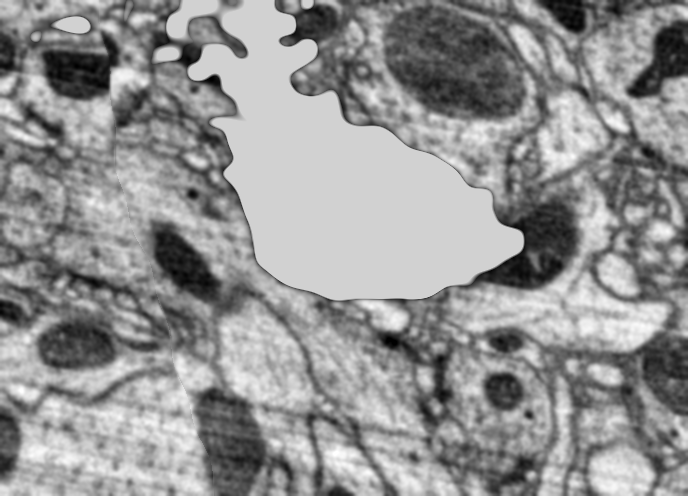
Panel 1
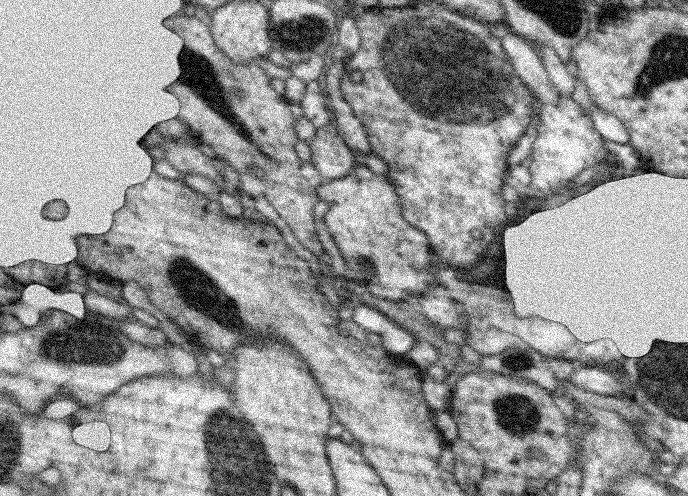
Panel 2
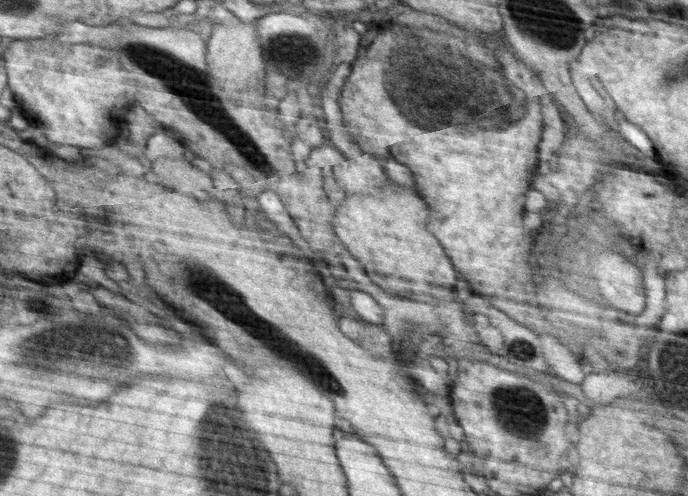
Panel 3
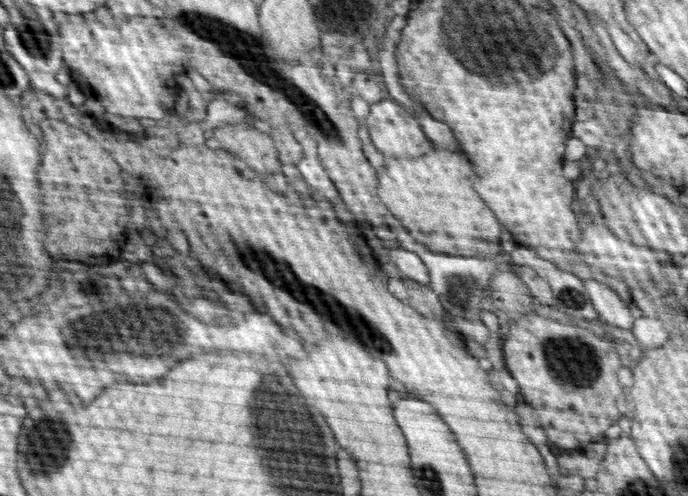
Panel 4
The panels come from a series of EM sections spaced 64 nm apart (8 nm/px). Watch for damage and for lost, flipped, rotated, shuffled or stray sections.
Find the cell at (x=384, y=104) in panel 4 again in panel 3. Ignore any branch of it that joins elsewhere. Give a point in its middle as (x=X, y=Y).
(x=359, y=170)

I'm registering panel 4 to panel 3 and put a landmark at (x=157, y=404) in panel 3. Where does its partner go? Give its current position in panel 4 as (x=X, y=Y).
(x=210, y=376)

